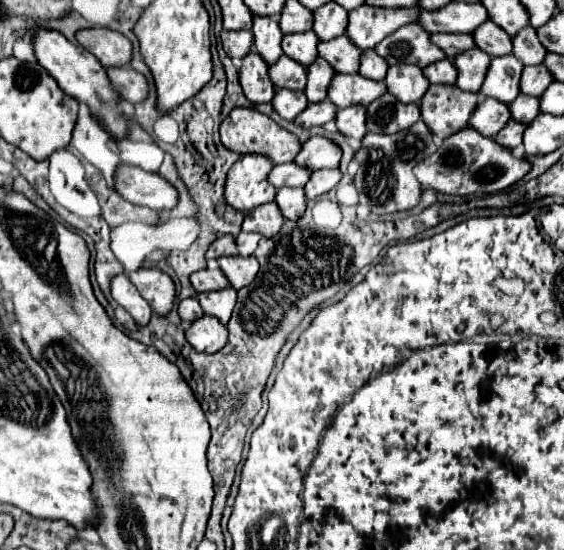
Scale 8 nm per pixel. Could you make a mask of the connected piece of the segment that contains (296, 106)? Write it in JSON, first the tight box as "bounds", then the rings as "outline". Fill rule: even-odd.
{"bounds":[271,89,307,121],"outline":[[[275,89],[271,105],[283,119],[293,121],[307,107],[307,97],[303,97],[303,91],[291,93],[291,89]]]}

